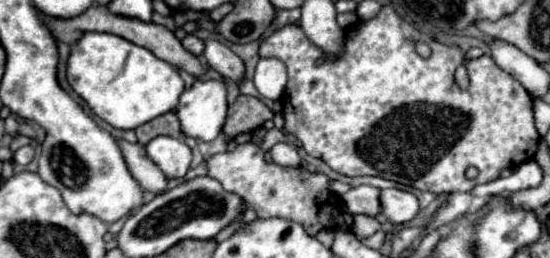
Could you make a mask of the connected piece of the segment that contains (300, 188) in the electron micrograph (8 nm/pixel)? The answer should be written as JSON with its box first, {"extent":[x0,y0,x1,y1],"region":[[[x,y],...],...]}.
{"extent":[207,143,339,235],"region":[[[243,143],[235,151],[211,155],[207,161],[207,175],[217,179],[225,191],[237,193],[245,199],[247,209],[255,209],[261,219],[281,217],[305,225],[309,235],[317,235],[321,227],[333,227],[333,215],[339,213],[339,197],[327,191],[329,177],[323,173],[309,173],[305,167],[281,167],[265,163],[263,149],[253,143]]]}

